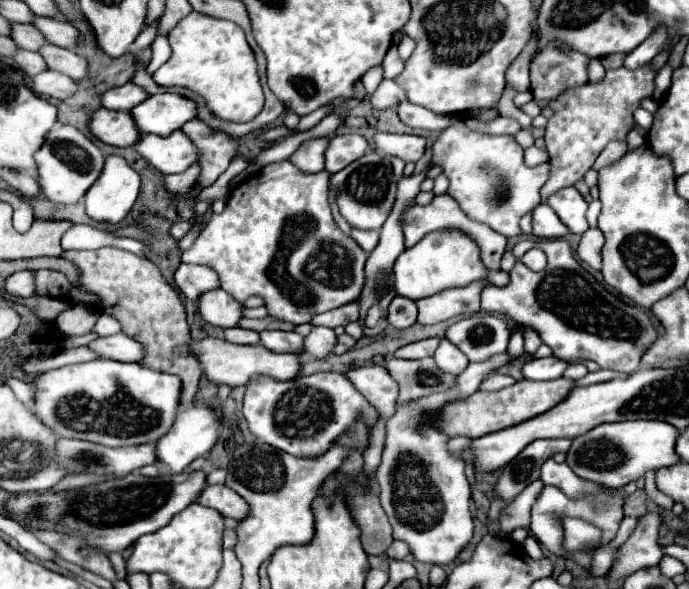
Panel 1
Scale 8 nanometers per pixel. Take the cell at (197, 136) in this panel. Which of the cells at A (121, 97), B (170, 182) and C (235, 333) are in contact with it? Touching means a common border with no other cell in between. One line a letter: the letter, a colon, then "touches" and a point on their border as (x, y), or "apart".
A: apart
B: touches (195, 181)
C: apart

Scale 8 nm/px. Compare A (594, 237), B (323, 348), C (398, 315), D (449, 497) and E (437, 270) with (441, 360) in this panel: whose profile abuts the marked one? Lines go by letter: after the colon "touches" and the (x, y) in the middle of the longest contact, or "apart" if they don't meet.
A: apart
B: apart
C: apart
D: touches (463, 369)
E: apart

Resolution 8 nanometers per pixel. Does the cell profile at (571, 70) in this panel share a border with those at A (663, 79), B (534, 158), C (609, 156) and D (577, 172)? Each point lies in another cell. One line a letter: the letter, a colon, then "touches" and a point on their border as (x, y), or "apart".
A: apart
B: apart
C: apart
D: touches (567, 89)

